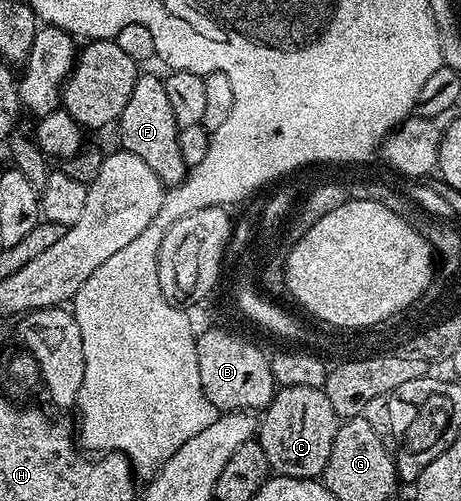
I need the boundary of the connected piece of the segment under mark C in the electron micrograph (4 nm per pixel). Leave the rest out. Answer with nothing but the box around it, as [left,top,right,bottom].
[256,387,340,478]

